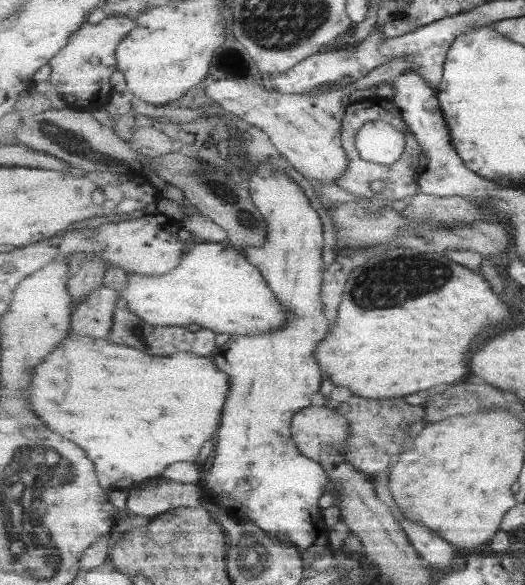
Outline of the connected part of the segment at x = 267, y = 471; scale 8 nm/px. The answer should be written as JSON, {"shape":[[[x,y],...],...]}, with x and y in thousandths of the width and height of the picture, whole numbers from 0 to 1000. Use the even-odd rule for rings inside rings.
{"shape":[[[507,268],[499,280],[469,277],[476,291],[474,325],[478,340],[501,374],[509,376],[509,415],[497,422],[467,422],[474,450],[486,453],[510,480],[512,491],[526,501],[528,511],[552,532],[552,542],[541,556],[518,562],[509,571],[455,573],[436,576],[432,586],[415,593],[408,612],[430,639],[436,639],[442,665],[436,674],[436,696],[429,696],[429,716],[411,738],[410,785],[394,809],[385,812],[389,848],[385,863],[400,860],[417,870],[429,870],[444,884],[474,887],[503,904],[514,918],[552,928],[566,937],[581,969],[594,966],[611,942],[629,938],[627,901],[613,882],[610,853],[617,850],[630,824],[619,800],[598,785],[589,785],[566,761],[556,738],[562,708],[592,694],[596,675],[613,663],[617,638],[602,609],[602,597],[627,569],[627,545],[619,538],[619,523],[611,518],[611,487],[615,487],[615,385],[608,364],[592,354],[590,340],[547,296],[539,294],[528,272]],[[499,289],[518,292],[514,301],[499,301]]]}

